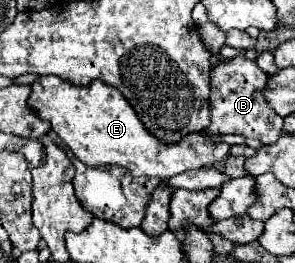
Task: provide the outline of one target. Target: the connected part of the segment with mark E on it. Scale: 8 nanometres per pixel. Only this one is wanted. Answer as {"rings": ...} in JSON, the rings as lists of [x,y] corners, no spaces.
{"rings":[[[45,75],[39,77],[31,87],[33,91],[29,95],[29,107],[33,107],[41,119],[49,119],[53,131],[63,139],[67,149],[71,149],[73,155],[89,167],[119,165],[129,169],[133,177],[169,179],[191,169],[221,163],[231,149],[231,145],[213,141],[213,137],[207,133],[191,133],[189,137],[177,141],[177,145],[157,141],[153,133],[145,131],[145,125],[141,125],[141,119],[125,97],[103,81],[93,81],[79,87],[69,81],[61,81],[61,77]]]}

